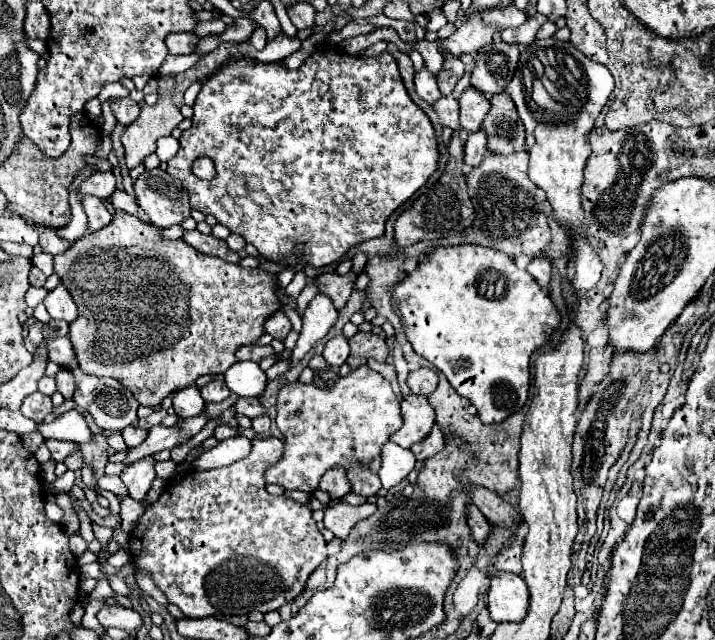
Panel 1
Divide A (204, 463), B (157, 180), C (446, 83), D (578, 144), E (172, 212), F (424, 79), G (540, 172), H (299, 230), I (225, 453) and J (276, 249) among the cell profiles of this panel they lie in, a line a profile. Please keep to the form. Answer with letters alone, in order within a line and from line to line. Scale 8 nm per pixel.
A I
B E
C
D G
F
H J

